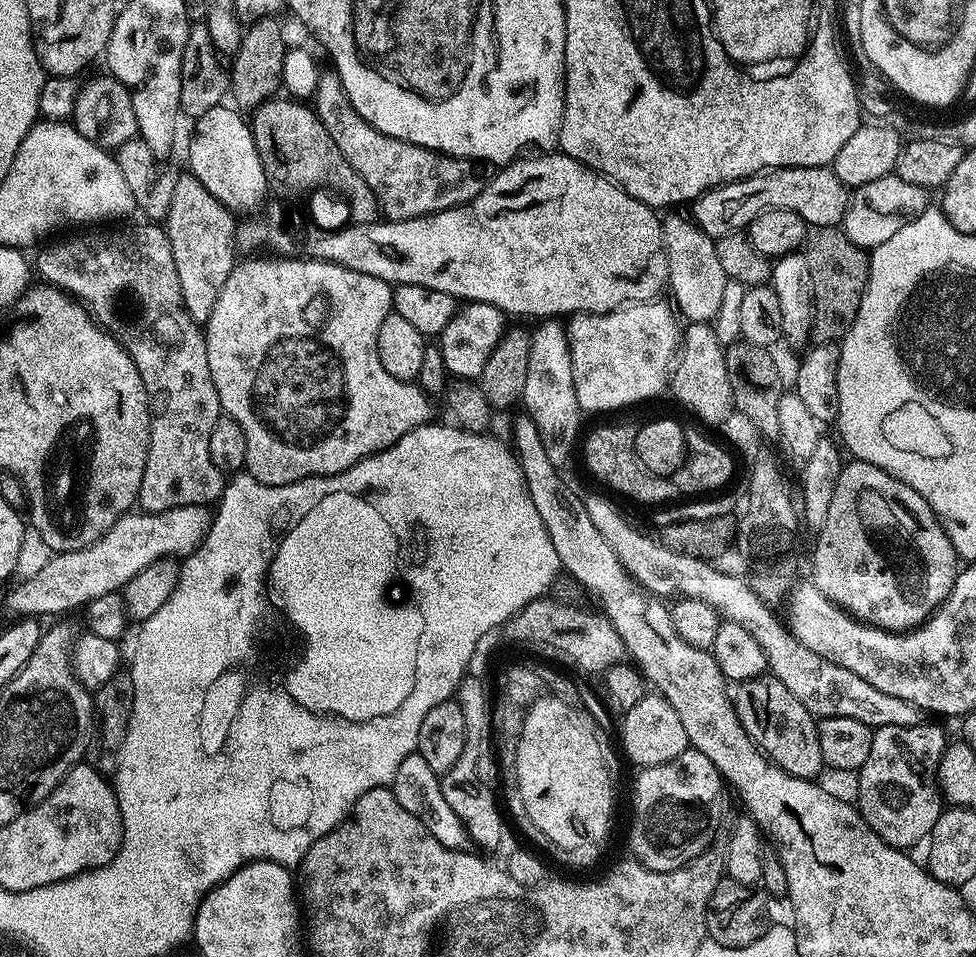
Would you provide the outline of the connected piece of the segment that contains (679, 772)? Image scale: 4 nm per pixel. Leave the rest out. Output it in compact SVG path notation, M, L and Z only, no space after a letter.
M691 746L682 754L678 754L678 758L670 758L670 762L640 768L637 773L636 785L632 788L632 829L628 832L631 855L650 870L678 870L691 862L695 856L705 852L721 831L720 819L724 816L726 781L714 766L714 762L706 758L706 754Z

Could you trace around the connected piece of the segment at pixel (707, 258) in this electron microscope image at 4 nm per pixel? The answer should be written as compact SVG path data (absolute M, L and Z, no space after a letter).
M665 215L662 220L664 249L668 259L667 287L672 288L671 299L685 321L694 324L707 324L715 320L722 303L722 294L728 275L718 262L716 240L707 236L697 225L695 219L684 216Z

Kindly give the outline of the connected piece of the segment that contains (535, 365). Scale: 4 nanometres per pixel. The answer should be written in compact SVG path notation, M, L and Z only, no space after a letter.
M544 322L537 332L531 333L530 366L526 370L526 386L522 397L522 408L525 408L527 419L534 422L540 431L542 442L550 462L559 469L572 456L572 447L577 447L576 431L580 428L582 409L574 394L574 374L568 349L568 334L565 325L560 322Z

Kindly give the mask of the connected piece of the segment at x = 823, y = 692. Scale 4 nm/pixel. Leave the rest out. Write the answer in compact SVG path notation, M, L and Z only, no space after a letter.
M604 496L583 497L586 514L590 514L590 522L606 538L610 550L614 550L628 575L647 590L653 597L669 598L679 594L689 600L706 602L725 621L738 623L750 632L751 637L765 654L767 671L776 676L802 706L817 718L841 716L842 718L858 718L858 722L867 724L873 729L882 726L910 726L921 723L922 712L919 708L902 698L894 698L894 694L882 694L882 690L874 690L866 678L858 678L850 670L842 666L834 666L834 662L826 662L826 658L818 658L814 650L806 650L798 638L784 625L784 621L773 609L767 608L758 598L747 579L735 576L732 572L719 572L716 564L707 559L690 557L676 553L660 544L659 539L643 536L610 501Z

